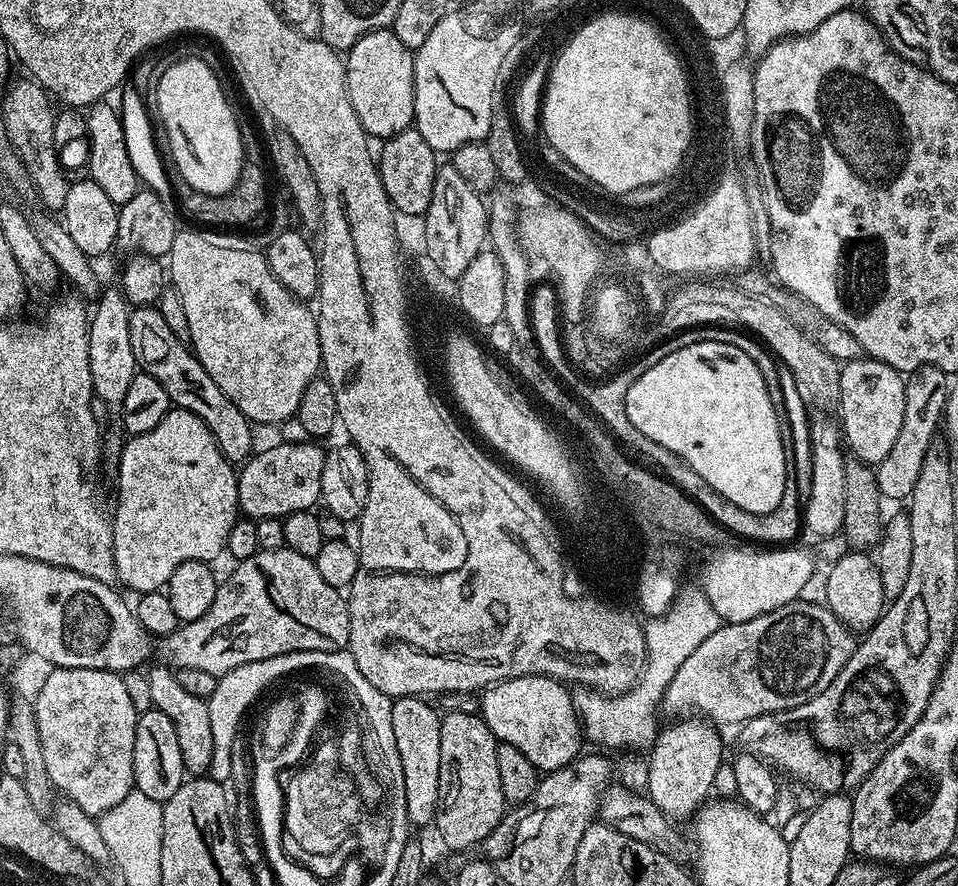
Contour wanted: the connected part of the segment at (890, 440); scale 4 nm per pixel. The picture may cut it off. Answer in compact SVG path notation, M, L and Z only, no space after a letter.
M861 358L847 361L840 370L840 407L838 409L838 424L842 429L842 440L852 451L851 455L857 460L869 466L875 466L890 454L894 442L898 438L898 430L902 430L902 414L906 410L906 398L904 397L905 377L889 364L881 360Z

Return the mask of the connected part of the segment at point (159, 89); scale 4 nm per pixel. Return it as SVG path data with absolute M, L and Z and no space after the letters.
M192 54L185 60L176 60L171 65L170 63L165 67L164 73L160 75L160 81L154 85L154 92L156 92L156 108L160 111L158 114L158 120L164 124L166 134L170 138L170 150L174 154L174 162L176 163L176 169L180 175L180 180L183 183L188 183L187 187L194 192L201 192L207 196L227 196L232 191L232 187L238 182L240 177L240 171L244 169L245 158L244 158L244 141L245 139L240 136L238 126L238 116L232 113L232 104L228 101L228 96L224 93L224 88L220 85L221 77L216 75L214 70L206 64L206 62L200 60L199 55Z

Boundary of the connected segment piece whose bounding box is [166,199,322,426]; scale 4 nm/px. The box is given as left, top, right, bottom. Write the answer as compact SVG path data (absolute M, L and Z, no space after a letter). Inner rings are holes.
M284 199L273 201L270 216L270 226L268 230L264 230L258 234L248 234L244 237L238 234L226 234L224 230L214 228L204 228L197 230L195 227L181 227L177 231L174 242L170 246L166 257L166 272L170 277L171 291L176 292L181 298L183 313L186 314L187 325L189 326L190 347L192 352L198 358L198 362L202 362L202 366L206 370L206 374L210 374L210 378L214 378L214 382L218 382L218 390L222 390L222 394L226 394L226 398L230 398L230 402L234 402L234 406L238 406L238 410L242 410L242 414L251 420L253 425L273 424L279 426L285 420L291 420L295 417L298 406L302 402L302 394L306 394L306 386L310 386L310 382L317 379L321 375L322 365L320 362L320 338L318 334L318 326L316 325L315 311L310 307L307 308L305 301L299 296L295 296L290 290L286 290L286 286L282 286L282 282L278 282L278 278L274 278L274 274L268 265L267 255L263 250L267 250L272 242L278 238L278 235L289 231L289 222L292 222L290 208Z

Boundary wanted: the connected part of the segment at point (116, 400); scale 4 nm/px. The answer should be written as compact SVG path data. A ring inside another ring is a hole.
M105 287L95 301L96 312L91 313L88 326L88 349L90 350L90 378L92 391L97 401L105 400L112 406L119 406L126 398L126 386L138 371L134 358L134 346L130 346L130 305L123 292L115 287Z

